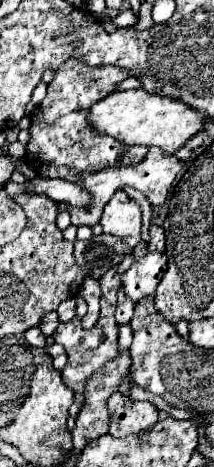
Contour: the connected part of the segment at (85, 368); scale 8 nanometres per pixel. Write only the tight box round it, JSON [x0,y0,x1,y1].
[53,256,133,416]

